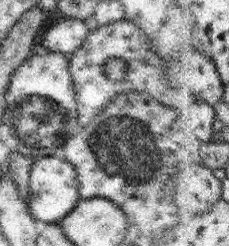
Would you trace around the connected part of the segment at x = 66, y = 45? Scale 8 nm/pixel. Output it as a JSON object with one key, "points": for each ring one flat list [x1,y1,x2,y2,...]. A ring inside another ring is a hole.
{"points":[[60,17,43,35,43,46,48,51,70,57,89,33,86,21]]}

